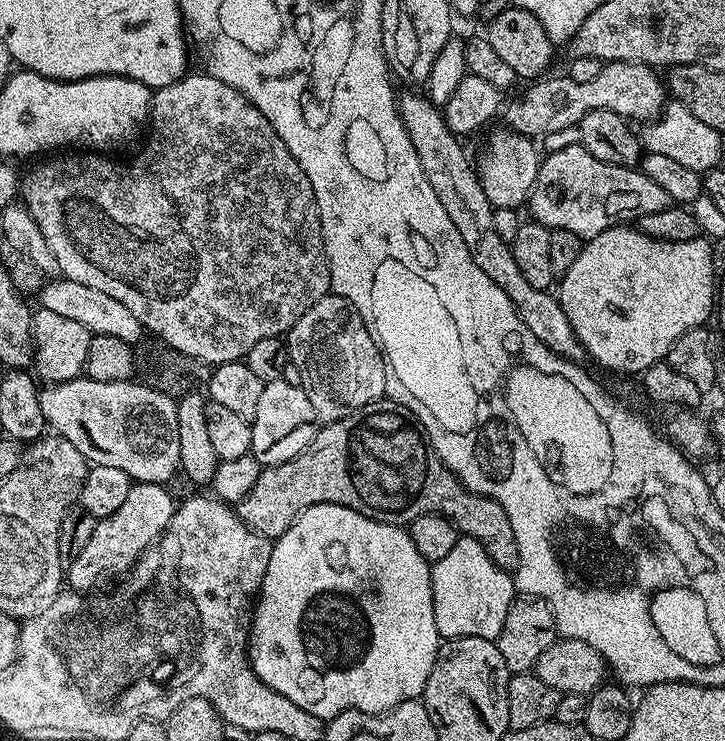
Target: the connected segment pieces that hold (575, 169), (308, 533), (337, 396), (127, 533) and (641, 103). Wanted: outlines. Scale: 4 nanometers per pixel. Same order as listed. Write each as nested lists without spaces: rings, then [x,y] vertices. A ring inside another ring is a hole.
[[[581,144],[566,146],[566,150],[547,153],[541,159],[538,178],[532,187],[532,193],[526,201],[526,208],[532,211],[531,219],[538,224],[545,224],[550,230],[570,230],[580,236],[581,241],[587,242],[593,236],[602,234],[602,230],[615,228],[621,222],[636,222],[646,214],[655,214],[658,210],[673,207],[673,200],[666,190],[661,190],[658,185],[639,167],[623,168],[610,162],[602,162],[594,158],[594,154],[587,152]]]
[[[319,504],[305,508],[300,517],[283,534],[275,537],[270,554],[270,566],[266,566],[264,581],[252,613],[250,663],[262,683],[278,690],[278,694],[290,698],[294,706],[302,706],[302,710],[325,722],[335,720],[347,708],[357,708],[359,712],[373,714],[389,712],[402,702],[423,697],[426,678],[430,678],[430,670],[434,670],[434,658],[441,643],[442,637],[434,622],[432,564],[418,552],[418,546],[414,546],[407,527],[371,520],[346,506]]]
[[[335,294],[323,296],[298,322],[286,333],[288,358],[301,374],[300,387],[306,398],[314,406],[317,421],[331,422],[345,420],[352,412],[357,412],[362,406],[381,399],[385,395],[386,374],[384,373],[384,358],[380,345],[365,317],[352,309],[352,300],[347,300]]]
[[[133,483],[126,502],[114,510],[114,514],[101,516],[96,521],[96,529],[86,542],[82,554],[74,558],[66,568],[66,584],[69,589],[88,594],[91,588],[115,578],[119,572],[127,573],[140,559],[141,554],[156,543],[156,539],[166,530],[174,511],[172,496],[163,484]]]
[[[613,60],[605,63],[591,82],[574,82],[566,74],[561,75],[561,80],[549,75],[547,78],[529,83],[525,87],[528,89],[517,100],[512,100],[509,104],[507,101],[502,112],[502,120],[504,116],[505,122],[508,123],[505,125],[511,131],[529,138],[542,138],[546,134],[554,134],[554,130],[566,130],[566,126],[577,126],[586,113],[599,108],[609,108],[619,116],[637,116],[638,119],[644,120],[643,122],[648,122],[653,119],[654,114],[661,111],[666,100],[661,81],[659,84],[652,72],[655,71],[642,70],[638,64],[623,64]]]

